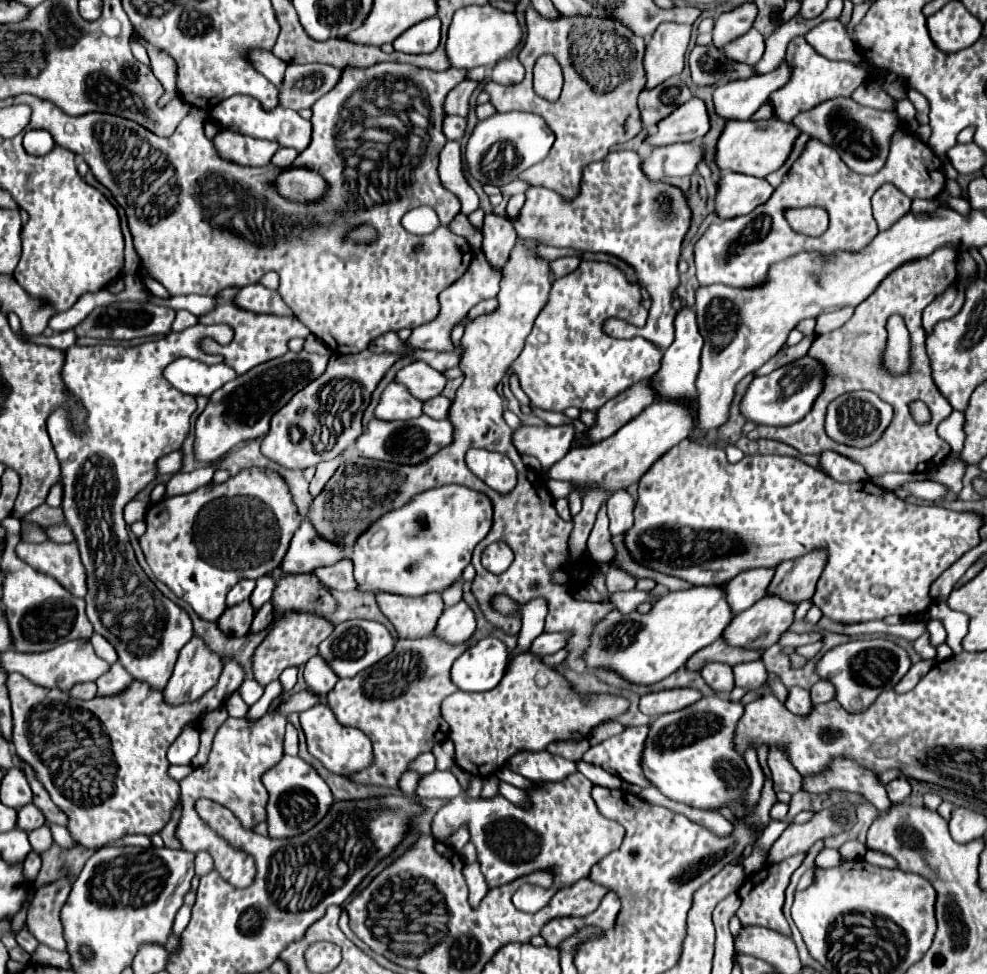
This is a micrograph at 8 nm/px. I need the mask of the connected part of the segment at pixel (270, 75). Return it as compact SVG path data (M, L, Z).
M253 49L247 53L247 61L255 71L259 71L263 77L267 77L275 87L281 87L281 77L285 73L287 65L277 59L271 51L263 49Z

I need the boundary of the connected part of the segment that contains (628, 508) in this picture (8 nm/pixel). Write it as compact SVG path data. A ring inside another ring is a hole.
M625 489L615 491L613 497L607 499L607 513L611 519L609 531L613 535L621 535L633 525L633 509L635 509L635 499Z

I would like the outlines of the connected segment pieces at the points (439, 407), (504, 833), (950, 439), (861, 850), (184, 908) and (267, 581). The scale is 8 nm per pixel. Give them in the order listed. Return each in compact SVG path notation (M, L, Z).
M437 395L437 397L423 403L423 413L433 417L433 419L447 419L449 407L451 407L451 399L447 399L443 395Z
M573 773L565 781L539 783L527 791L529 807L519 807L501 795L491 799L465 799L463 795L443 805L433 821L431 835L437 841L451 837L463 823L469 825L471 843L477 849L477 861L489 887L499 887L535 871L555 871L557 883L553 889L563 889L589 875L589 869L607 853L615 851L625 835L625 829L599 813L591 799L593 783Z
M953 411L953 413L939 425L939 435L951 445L951 455L955 455L955 453L959 453L959 451L963 449L963 441L965 441L963 421L965 421L965 415Z
M857 840L847 841L839 848L841 856L848 860L863 859L867 850L866 845Z
M189 889L187 893L189 893L189 895L185 895L185 903L181 905L181 909L179 909L177 917L175 917L175 925L173 925L173 933L175 933L175 935L181 935L181 933L185 931L185 927L187 927L189 919L191 919L191 907L193 907L193 903L195 903L195 891Z
M263 575L263 577L257 579L257 587L251 593L251 601L253 601L253 607L255 609L259 609L265 601L271 599L275 585L277 585L277 579L273 575Z

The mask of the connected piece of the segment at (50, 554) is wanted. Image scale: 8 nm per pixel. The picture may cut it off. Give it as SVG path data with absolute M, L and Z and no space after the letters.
M21 541L15 547L15 553L33 569L49 573L75 597L85 597L85 569L77 553L77 543L61 545L53 541L43 543Z

